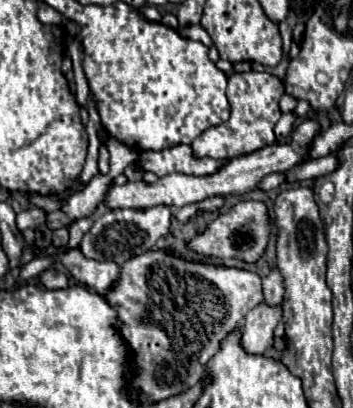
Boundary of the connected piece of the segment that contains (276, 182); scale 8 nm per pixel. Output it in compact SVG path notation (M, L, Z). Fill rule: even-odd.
M276 172L276 174L268 174L262 182L260 182L260 190L272 190L272 188L278 188L280 184L284 184L286 182L286 174L282 174L282 172Z

